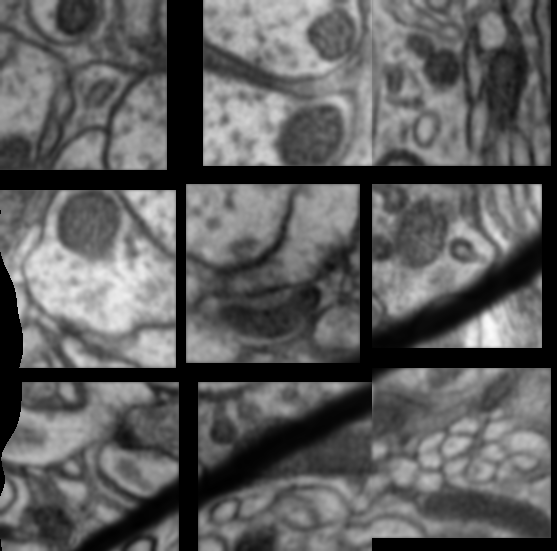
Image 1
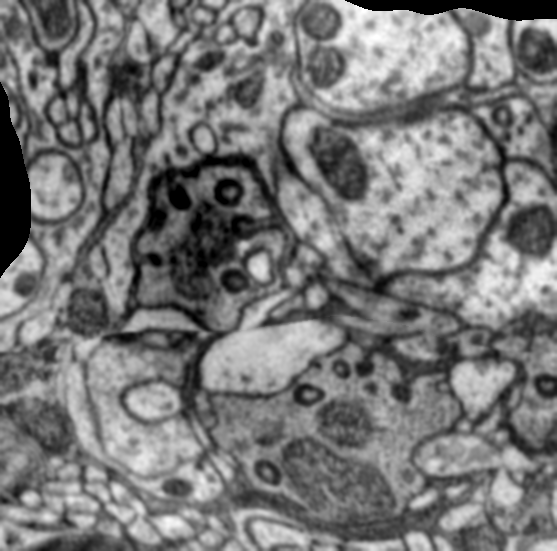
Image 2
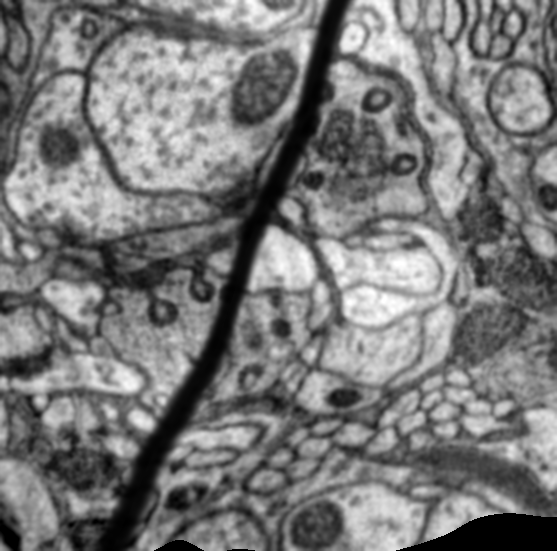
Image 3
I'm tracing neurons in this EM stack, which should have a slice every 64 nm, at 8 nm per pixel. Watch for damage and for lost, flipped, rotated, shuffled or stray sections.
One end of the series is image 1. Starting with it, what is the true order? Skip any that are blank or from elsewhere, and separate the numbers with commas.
1, 2, 3

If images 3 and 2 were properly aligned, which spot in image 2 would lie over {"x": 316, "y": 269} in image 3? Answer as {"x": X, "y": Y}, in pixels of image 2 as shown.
{"x": 203, "y": 366}

